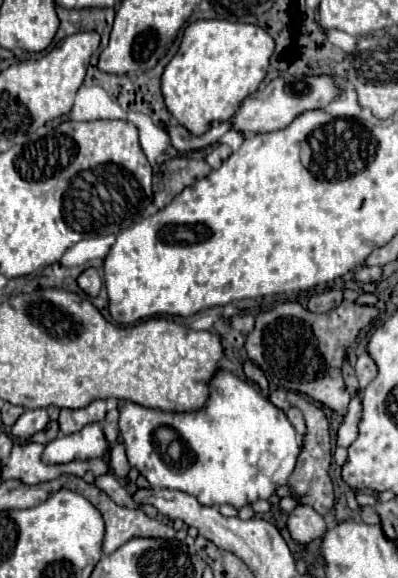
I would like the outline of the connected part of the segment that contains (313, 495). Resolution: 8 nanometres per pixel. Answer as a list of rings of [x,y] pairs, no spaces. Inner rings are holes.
[[[274,390],[270,394],[270,402],[282,410],[288,410],[288,406],[296,406],[302,410],[304,420],[306,420],[306,434],[302,438],[302,452],[298,456],[298,464],[288,480],[290,486],[294,486],[294,494],[300,496],[302,504],[312,506],[318,514],[326,516],[328,510],[334,504],[334,488],[332,488],[332,480],[328,474],[330,462],[332,462],[332,454],[330,454],[330,434],[328,434],[328,420],[324,416],[324,412],[314,406],[312,402],[308,402],[306,398],[302,398],[296,392],[286,392],[286,390]]]

